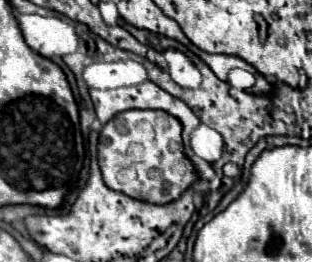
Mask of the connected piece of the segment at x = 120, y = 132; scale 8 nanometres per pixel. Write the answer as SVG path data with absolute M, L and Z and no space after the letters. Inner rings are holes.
M125 110L113 116L99 132L97 158L103 180L111 190L153 204L175 200L183 188L195 182L195 168L183 154L181 124L159 110Z

